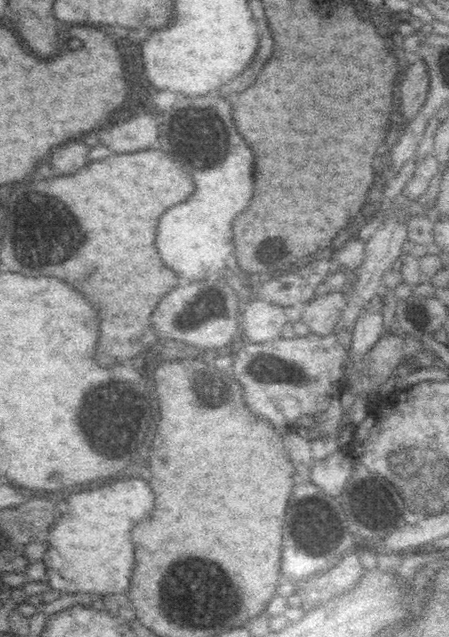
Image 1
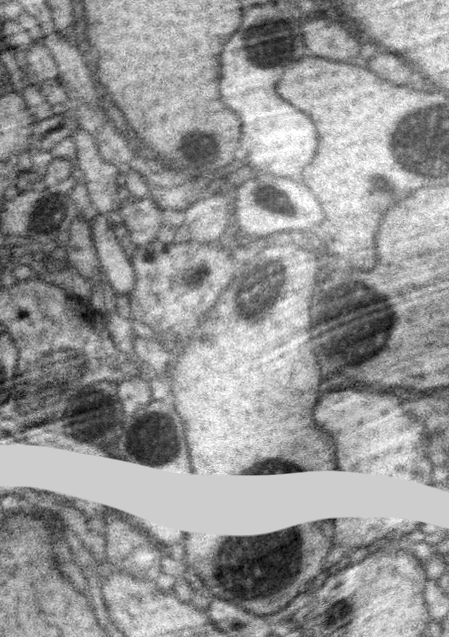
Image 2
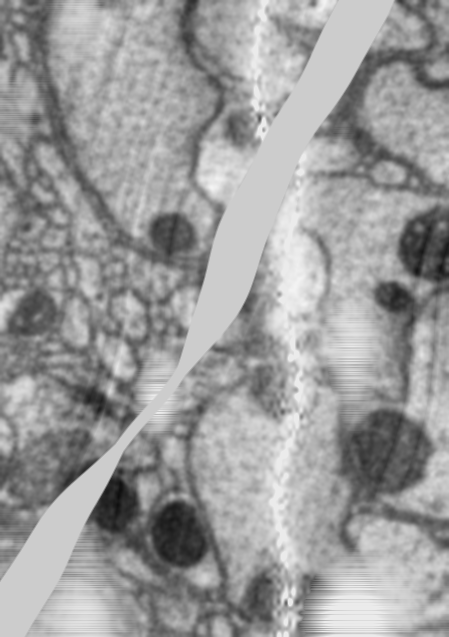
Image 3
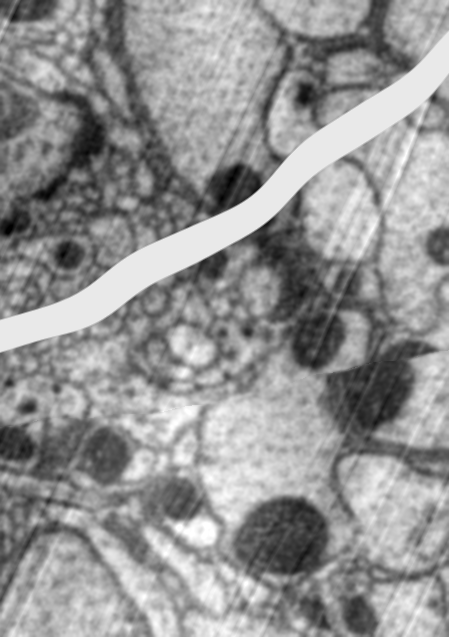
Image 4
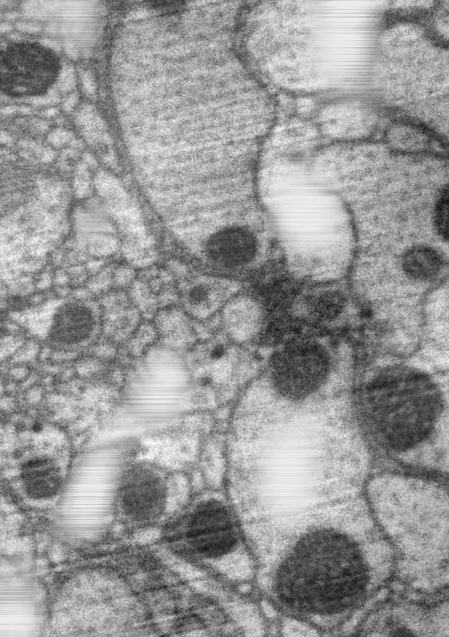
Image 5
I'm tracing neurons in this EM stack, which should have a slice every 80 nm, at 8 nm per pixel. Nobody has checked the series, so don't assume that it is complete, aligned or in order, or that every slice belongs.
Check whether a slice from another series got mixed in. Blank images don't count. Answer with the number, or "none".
none

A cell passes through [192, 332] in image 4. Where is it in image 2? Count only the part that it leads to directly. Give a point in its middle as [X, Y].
[117, 267]

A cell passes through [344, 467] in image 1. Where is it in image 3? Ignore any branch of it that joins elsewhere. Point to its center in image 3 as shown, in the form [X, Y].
[146, 486]

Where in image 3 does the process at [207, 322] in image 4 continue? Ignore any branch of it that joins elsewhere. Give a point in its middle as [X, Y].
[129, 311]

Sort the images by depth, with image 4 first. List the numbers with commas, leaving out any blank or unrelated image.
4, 5, 3, 2, 1

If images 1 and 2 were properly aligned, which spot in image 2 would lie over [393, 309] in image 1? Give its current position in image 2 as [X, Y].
[76, 209]

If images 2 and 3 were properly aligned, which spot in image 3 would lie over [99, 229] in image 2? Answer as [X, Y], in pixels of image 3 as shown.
[91, 322]

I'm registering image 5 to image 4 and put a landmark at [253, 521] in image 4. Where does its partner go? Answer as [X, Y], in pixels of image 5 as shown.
[293, 552]

